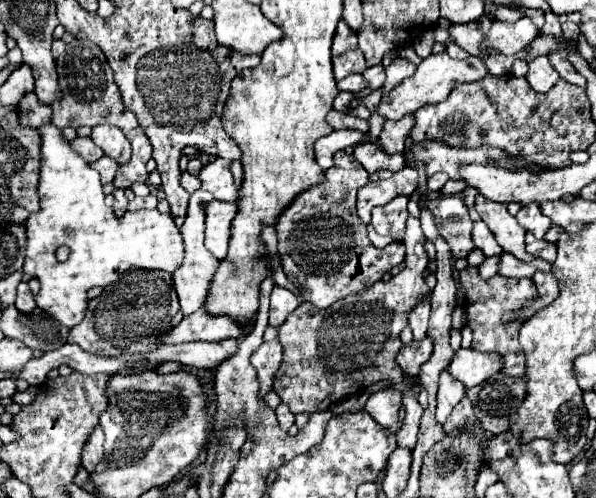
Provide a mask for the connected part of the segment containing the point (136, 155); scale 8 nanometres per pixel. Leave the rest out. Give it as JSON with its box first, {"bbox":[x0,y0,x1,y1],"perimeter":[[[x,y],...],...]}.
{"bbox":[52,40,152,188],"perimeter":[[[76,40],[76,62],[56,62],[56,70],[60,76],[60,88],[62,88],[62,100],[52,106],[52,124],[58,128],[80,128],[80,126],[98,126],[98,124],[114,124],[118,126],[126,138],[132,144],[132,160],[124,166],[120,166],[114,186],[116,188],[130,188],[134,182],[146,182],[148,170],[146,162],[152,156],[152,146],[140,128],[136,116],[124,108],[120,90],[114,82],[114,74],[110,70],[110,64],[102,50],[88,40]]]}

